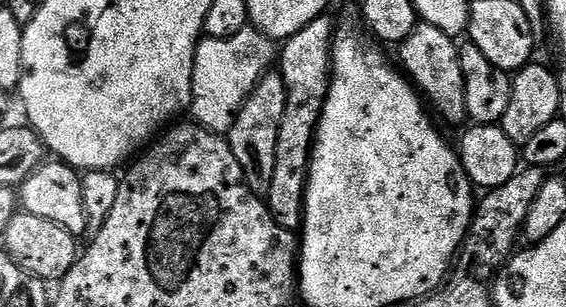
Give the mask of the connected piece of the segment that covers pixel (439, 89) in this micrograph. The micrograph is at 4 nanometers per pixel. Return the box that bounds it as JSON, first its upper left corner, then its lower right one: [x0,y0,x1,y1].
[397,21,468,127]

